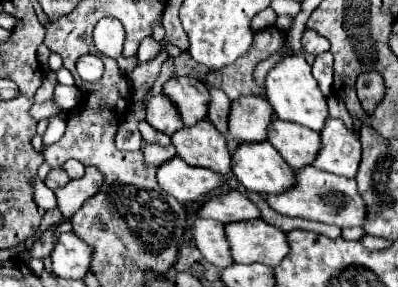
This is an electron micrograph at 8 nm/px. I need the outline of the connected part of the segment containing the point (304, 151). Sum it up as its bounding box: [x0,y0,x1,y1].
[267,118,321,170]

